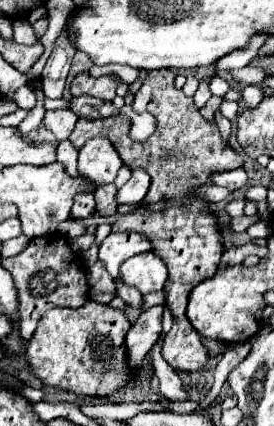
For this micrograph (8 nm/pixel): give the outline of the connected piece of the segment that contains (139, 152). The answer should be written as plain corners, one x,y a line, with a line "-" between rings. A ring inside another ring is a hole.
162,69
162,71
150,71
146,75
146,81
134,95
134,113
152,113
156,119
156,131
146,141
132,141
128,131
132,121
124,115
106,117
106,119
80,119
70,135
70,141
76,149
82,149
82,145
96,137
106,137
112,141
116,151
120,153
124,165
130,169
142,167
150,173
152,185
144,199
146,205
160,205
162,201
170,201
170,207
166,209
150,209
140,207
124,217
118,217
112,225
112,231
138,231
150,237
154,243
154,253
170,267
170,279
164,285
166,301
164,305
170,309
174,317
172,329
166,333
166,339
162,343
162,357
168,361
168,365
176,371
200,371
208,363
208,351
202,345
202,337
198,331
190,325
186,317
186,303
190,291
202,283
204,279
210,279
220,263
222,257
222,233
216,225
216,215
206,211
206,203
200,199
190,201
192,189
198,189
210,181
212,173
218,171
230,171
242,167
242,157
228,147
218,131
218,125
214,121
206,121
198,107
194,105
192,97
186,97
182,89
174,87
178,71
174,69

